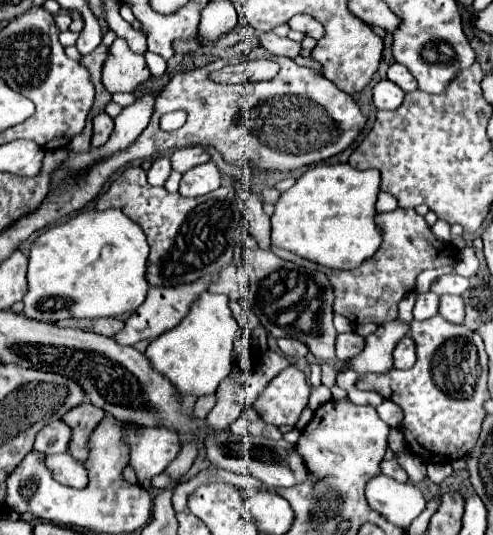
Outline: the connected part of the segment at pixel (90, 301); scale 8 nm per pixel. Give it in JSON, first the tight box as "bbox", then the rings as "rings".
{"bbox":[23,209,149,321],"rings":[[[105,209],[105,211],[83,211],[73,215],[61,225],[55,225],[41,233],[29,253],[29,291],[23,297],[25,315],[37,321],[59,321],[67,317],[117,317],[125,313],[133,313],[147,295],[149,283],[145,279],[147,271],[147,255],[149,243],[145,233],[137,223],[133,223],[121,209]]]}

